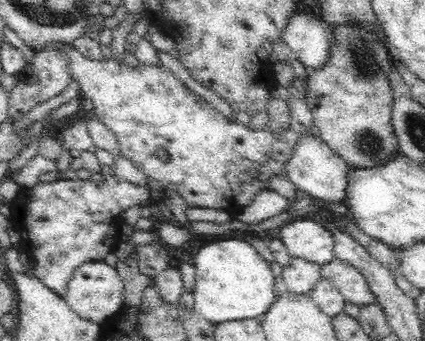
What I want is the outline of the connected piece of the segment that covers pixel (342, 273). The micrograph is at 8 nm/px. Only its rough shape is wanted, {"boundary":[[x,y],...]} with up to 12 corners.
{"boundary":[[334,257],[319,267],[345,302],[362,307],[375,301],[366,279]]}

